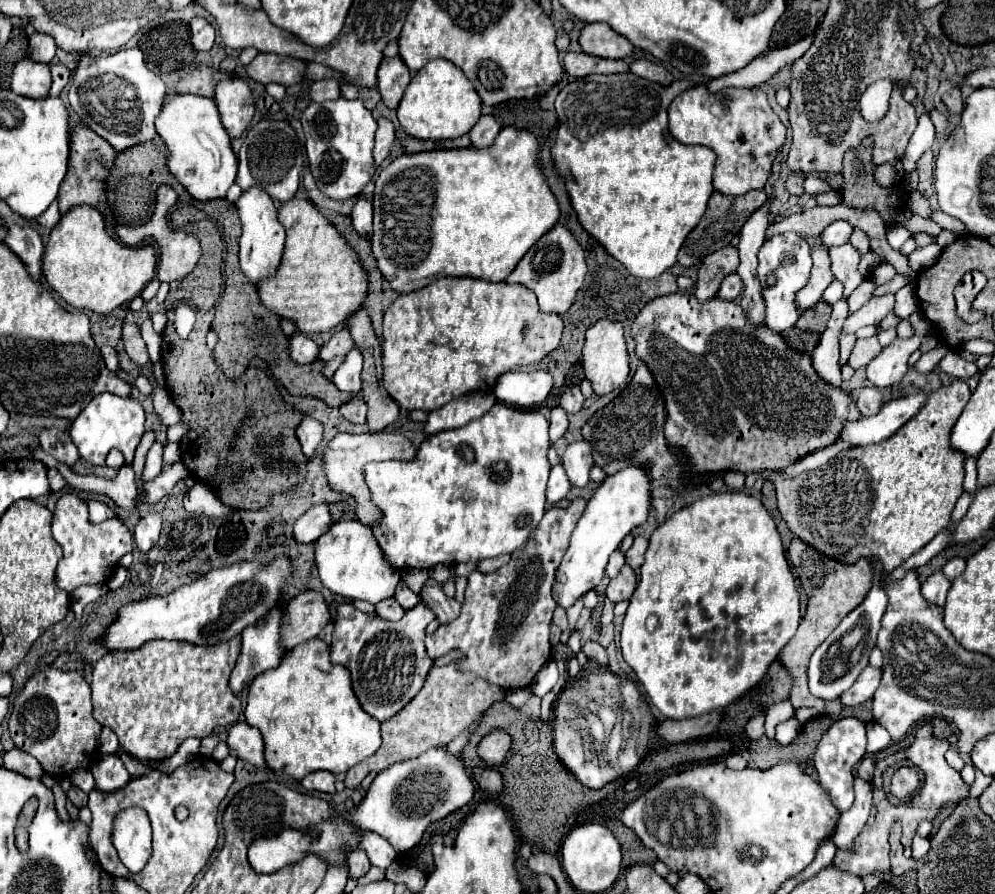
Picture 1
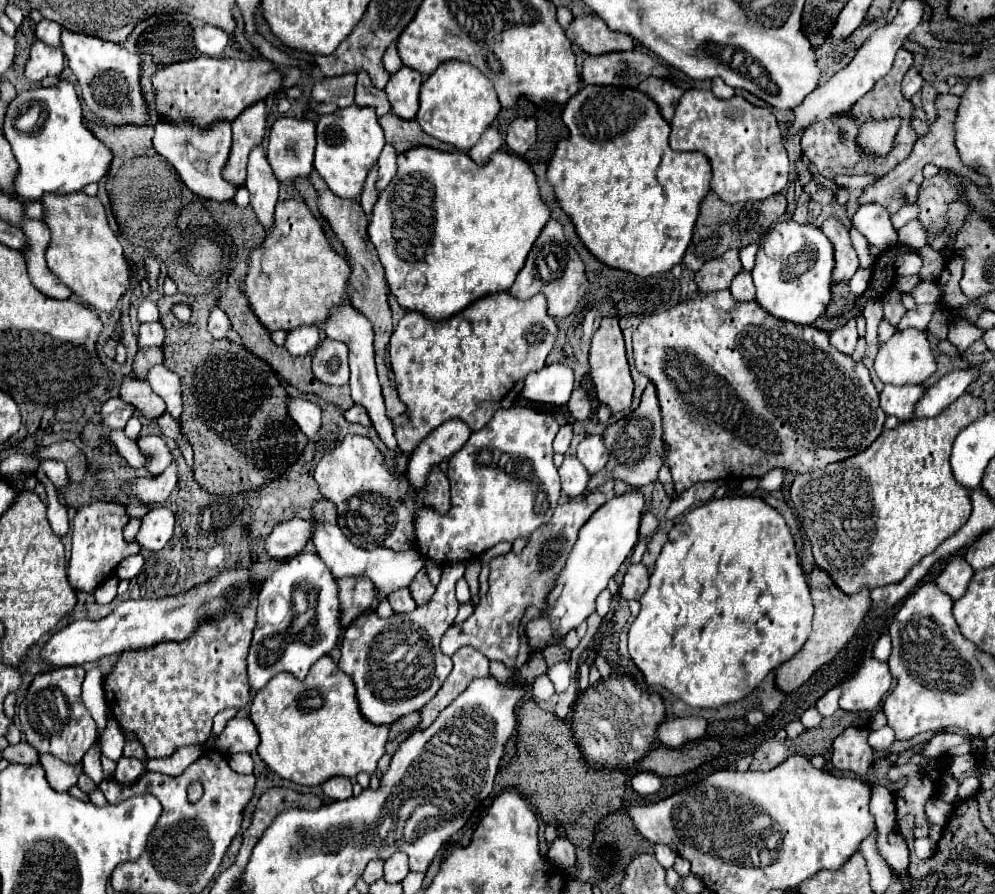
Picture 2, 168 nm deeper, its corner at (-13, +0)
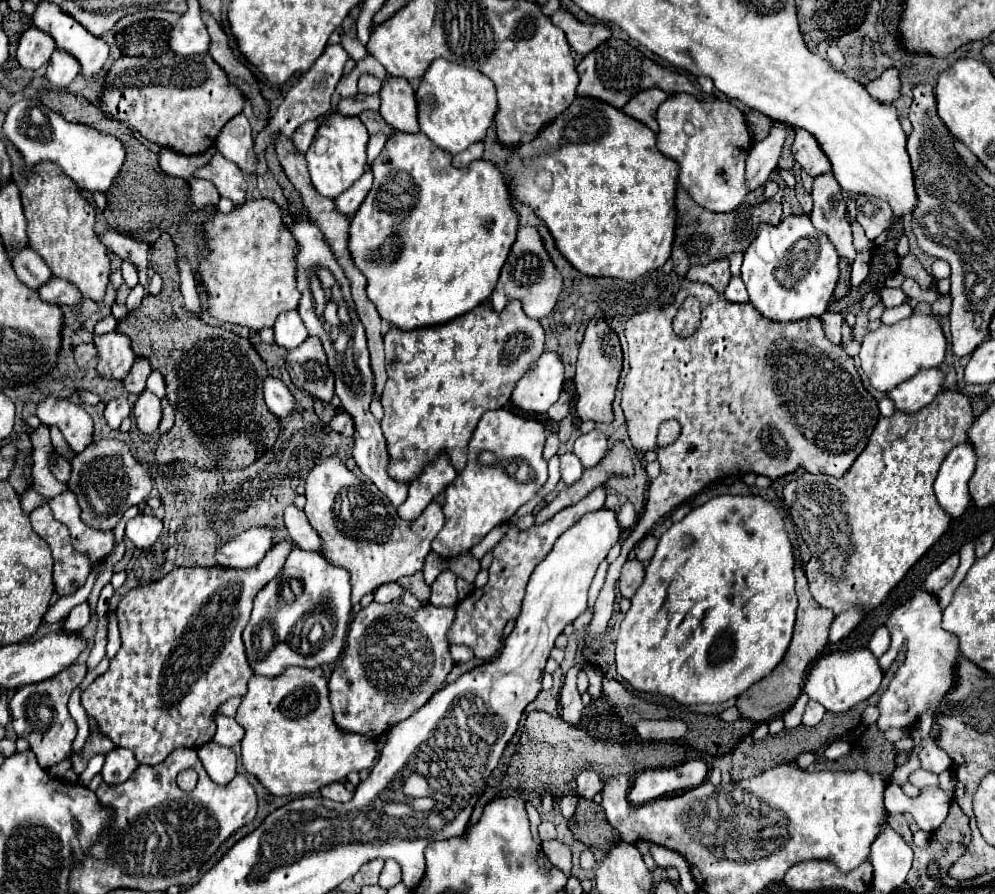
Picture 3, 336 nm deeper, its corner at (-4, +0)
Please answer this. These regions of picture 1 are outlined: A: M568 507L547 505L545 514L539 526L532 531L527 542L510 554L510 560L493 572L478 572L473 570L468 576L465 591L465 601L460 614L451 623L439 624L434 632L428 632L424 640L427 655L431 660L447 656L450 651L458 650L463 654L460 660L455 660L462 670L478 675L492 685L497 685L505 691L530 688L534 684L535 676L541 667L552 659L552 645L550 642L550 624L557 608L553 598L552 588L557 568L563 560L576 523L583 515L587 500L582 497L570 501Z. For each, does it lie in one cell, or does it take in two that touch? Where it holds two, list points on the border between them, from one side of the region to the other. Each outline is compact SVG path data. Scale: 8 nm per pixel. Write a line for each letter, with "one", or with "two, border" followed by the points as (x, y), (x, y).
A: one

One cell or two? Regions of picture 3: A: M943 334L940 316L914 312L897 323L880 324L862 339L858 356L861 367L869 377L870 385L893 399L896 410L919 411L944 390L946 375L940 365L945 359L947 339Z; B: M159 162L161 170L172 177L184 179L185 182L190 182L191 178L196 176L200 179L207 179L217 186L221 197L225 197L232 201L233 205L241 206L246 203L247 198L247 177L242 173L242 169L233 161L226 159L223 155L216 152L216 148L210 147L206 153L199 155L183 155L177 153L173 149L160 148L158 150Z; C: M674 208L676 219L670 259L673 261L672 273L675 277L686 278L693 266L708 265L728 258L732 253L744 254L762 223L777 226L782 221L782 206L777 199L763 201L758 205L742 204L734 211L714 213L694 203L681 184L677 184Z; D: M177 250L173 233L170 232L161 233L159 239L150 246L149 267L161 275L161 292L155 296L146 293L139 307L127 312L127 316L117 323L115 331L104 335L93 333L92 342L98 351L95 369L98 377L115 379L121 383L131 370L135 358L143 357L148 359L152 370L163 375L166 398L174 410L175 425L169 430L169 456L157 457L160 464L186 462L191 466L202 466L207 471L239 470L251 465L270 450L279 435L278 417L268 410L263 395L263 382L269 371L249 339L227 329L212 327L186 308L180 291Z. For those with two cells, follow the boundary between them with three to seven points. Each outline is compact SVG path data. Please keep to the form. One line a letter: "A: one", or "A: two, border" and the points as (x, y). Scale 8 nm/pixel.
A: two, border (939, 368), (921, 369), (906, 381), (900, 382), (885, 393)
B: two, border (215, 151), (209, 161), (201, 166), (194, 175)
C: one
D: two, border (114, 331), (124, 334), (130, 340), (130, 346), (136, 356)

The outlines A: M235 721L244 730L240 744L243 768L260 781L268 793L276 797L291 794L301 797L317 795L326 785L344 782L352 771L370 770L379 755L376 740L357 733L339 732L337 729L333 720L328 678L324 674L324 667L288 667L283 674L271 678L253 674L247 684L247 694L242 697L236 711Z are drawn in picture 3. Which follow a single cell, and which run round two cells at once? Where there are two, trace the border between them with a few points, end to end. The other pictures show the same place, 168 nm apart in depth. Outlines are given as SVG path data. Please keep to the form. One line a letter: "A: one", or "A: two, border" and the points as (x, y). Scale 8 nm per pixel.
A: one

